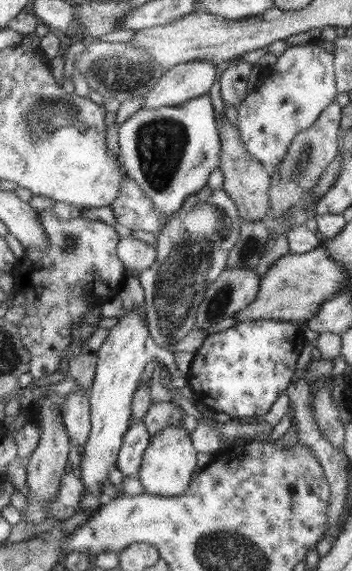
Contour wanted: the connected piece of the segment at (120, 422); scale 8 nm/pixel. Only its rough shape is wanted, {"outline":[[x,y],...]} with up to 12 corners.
{"outline":[[137,307],[109,329],[87,393],[83,512],[100,505],[147,363],[188,385]]}

